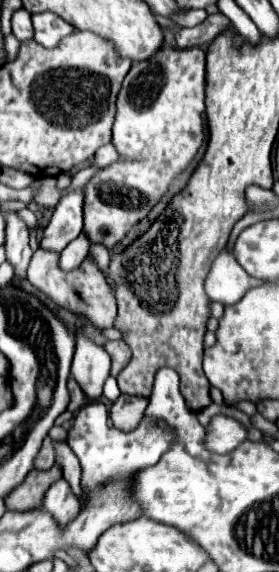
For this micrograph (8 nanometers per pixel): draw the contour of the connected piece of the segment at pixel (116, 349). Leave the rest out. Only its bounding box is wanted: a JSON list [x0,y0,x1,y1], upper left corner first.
[104,342,130,377]

